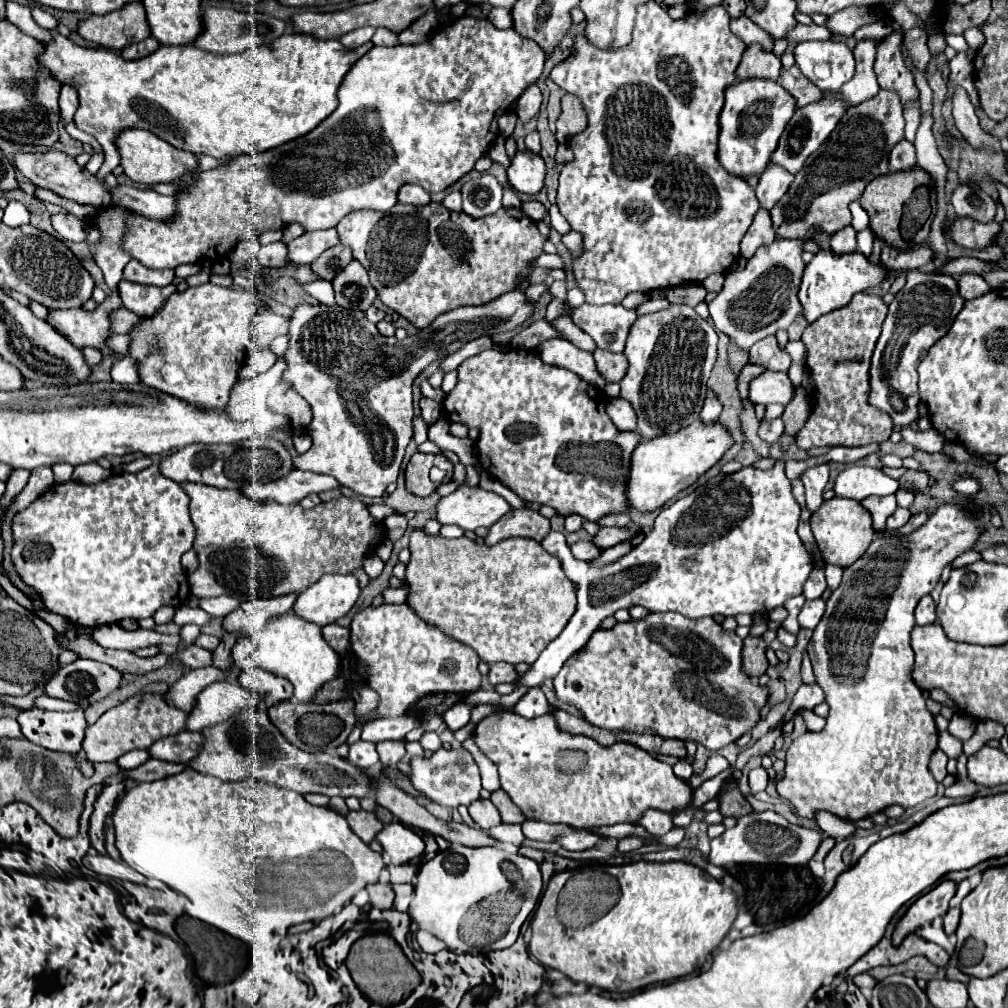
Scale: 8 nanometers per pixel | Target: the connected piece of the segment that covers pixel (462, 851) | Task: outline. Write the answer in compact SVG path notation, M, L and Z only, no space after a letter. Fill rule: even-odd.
M458 846L438 852L426 866L420 868L418 878L414 882L414 900L410 904L410 918L412 924L432 932L440 940L446 942L448 950L452 952L492 952L510 948L518 936L522 924L534 912L540 894L542 894L542 872L540 866L526 856L508 854L500 848L486 846L486 848L468 848ZM512 862L518 870L518 876L510 880L502 864ZM440 864L440 866L430 866ZM434 868L434 872L422 870ZM442 870L448 870L448 874ZM464 920L464 940L460 938L460 924Z

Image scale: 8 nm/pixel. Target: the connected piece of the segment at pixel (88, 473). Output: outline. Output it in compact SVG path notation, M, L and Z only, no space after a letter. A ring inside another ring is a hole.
M84 464L84 466L76 466L72 480L74 482L82 482L82 484L96 484L106 480L112 474L112 470L102 468L100 464Z

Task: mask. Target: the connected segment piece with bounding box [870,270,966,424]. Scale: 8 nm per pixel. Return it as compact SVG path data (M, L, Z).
M910 272L906 286L894 296L890 312L884 320L884 328L870 366L870 404L886 412L896 424L910 424L918 418L918 364L926 356L928 348L942 338L966 300L960 296L958 280L948 274Z

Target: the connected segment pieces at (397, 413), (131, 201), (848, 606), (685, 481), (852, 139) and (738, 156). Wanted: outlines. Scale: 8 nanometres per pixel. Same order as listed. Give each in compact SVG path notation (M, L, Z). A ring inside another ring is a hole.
M512 290L496 300L492 300L490 304L482 304L482 306L462 306L462 308L456 308L456 310L450 310L450 312L444 312L440 314L428 328L420 330L416 336L408 336L404 340L398 340L398 338L386 338L378 332L376 324L372 324L364 312L360 310L346 310L346 308L340 308L340 306L322 306L322 304L316 304L316 306L310 306L310 304L302 304L294 310L292 314L292 322L290 322L290 346L284 354L284 358L288 360L288 370L284 372L284 380L288 380L292 384L292 388L312 406L312 422L308 426L308 432L312 436L312 448L302 454L300 458L294 458L294 466L300 468L300 470L310 470L310 472L320 472L320 474L330 474L334 476L342 486L354 490L356 494L362 494L362 496L368 496L368 498L382 498L388 484L396 482L398 478L398 470L400 470L400 462L402 462L402 456L404 456L404 448L408 446L410 438L412 438L412 416L414 416L414 408L412 408L412 384L414 384L414 378L426 368L430 366L434 360L438 358L444 358L456 350L460 350L466 342L474 340L474 338L480 338L484 334L498 334L498 332L508 332L508 330L514 330L518 328L520 324L526 322L526 318L530 318L532 314L532 304L526 302L526 296L524 292L518 292L518 290Z
M118 184L114 190L110 190L110 194L114 204L148 216L150 220L170 220L176 212L172 196L162 196L152 190L140 190L126 184Z
M952 502L952 504L944 504L938 508L938 512L934 516L930 516L924 526L920 526L916 532L910 534L902 534L896 538L874 538L874 542L868 546L868 550L864 552L862 558L858 558L852 566L844 568L844 578L838 590L832 592L830 600L826 602L826 612L820 620L820 624L816 626L812 640L808 644L808 656L812 660L812 668L814 668L814 676L816 676L816 684L824 690L826 694L826 702L830 706L830 714L826 718L826 726L820 732L806 732L800 738L796 738L792 742L792 746L786 752L786 768L784 768L784 778L778 780L778 792L782 798L788 798L794 808L798 810L800 816L812 816L816 810L828 810L844 820L860 820L860 818L868 818L876 812L882 812L886 806L892 804L900 804L902 808L912 808L928 798L932 798L936 794L936 780L932 778L932 774L928 772L928 760L930 754L936 750L938 744L938 730L934 724L934 716L928 712L926 708L926 700L920 692L920 688L916 686L916 682L912 680L912 668L914 668L914 650L910 646L910 630L916 626L914 622L914 608L918 604L918 600L926 594L930 594L934 590L934 586L940 580L940 572L942 568L952 562L956 556L960 556L962 552L970 550L978 538L978 534L984 530L984 526L978 526L968 510L962 506L962 502Z
M696 420L678 432L664 434L652 440L642 440L632 452L632 470L628 478L628 500L638 512L652 512L682 490L692 486L702 474L706 474L720 458L734 446L732 432L720 422L702 422Z
M880 90L878 96L848 108L844 120L836 126L836 132L804 162L804 168L796 174L790 190L770 210L772 226L778 236L806 236L810 228L820 224L830 234L838 232L852 222L848 204L858 200L874 176L890 172L888 152L896 140L904 134L902 102L898 92Z
M742 80L728 86L720 114L718 136L718 162L722 164L722 168L738 178L748 178L752 174L764 172L794 110L794 98L778 82Z

